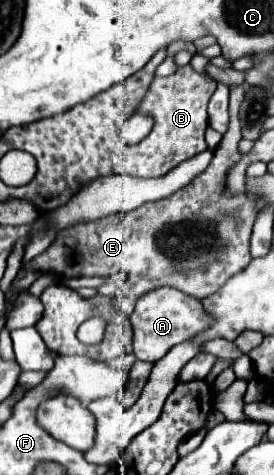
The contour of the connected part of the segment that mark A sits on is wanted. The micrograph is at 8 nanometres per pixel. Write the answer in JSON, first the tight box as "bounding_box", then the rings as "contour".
{"bounding_box":[130,287,212,363],"contour":[[[160,287],[150,293],[144,293],[136,301],[136,309],[130,315],[130,321],[132,321],[132,329],[134,329],[136,359],[156,363],[174,345],[184,343],[184,341],[196,337],[196,333],[202,333],[204,329],[208,329],[208,321],[212,321],[212,317],[208,317],[208,313],[204,313],[204,307],[200,305],[198,299],[186,295],[178,289],[172,289],[172,287]]]}

